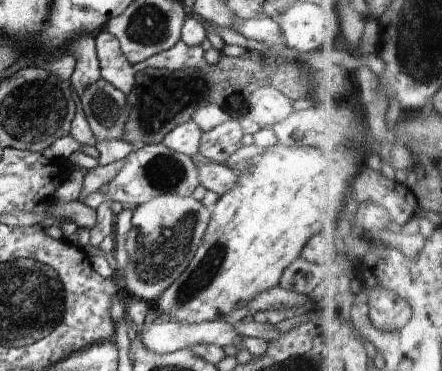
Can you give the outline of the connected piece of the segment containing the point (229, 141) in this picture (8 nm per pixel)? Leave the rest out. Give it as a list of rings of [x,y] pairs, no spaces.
[[[228,120],[211,131],[202,132],[198,152],[210,162],[224,164],[241,147],[243,129],[238,121]]]

